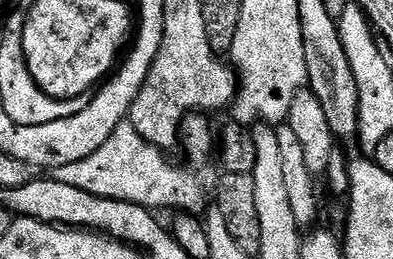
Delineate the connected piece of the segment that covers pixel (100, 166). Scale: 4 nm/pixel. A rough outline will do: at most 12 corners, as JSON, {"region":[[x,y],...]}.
{"region":[[134,131],[56,168],[62,184],[202,216],[194,172]]}

